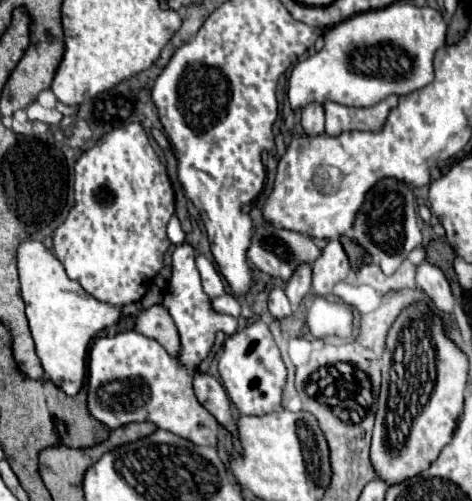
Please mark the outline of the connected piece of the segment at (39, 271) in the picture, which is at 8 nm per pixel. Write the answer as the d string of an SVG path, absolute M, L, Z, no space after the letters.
M23 240L17 248L17 270L29 328L35 340L37 356L45 374L65 394L75 396L85 378L85 356L91 338L103 328L115 324L121 316L119 308L97 302L77 282L69 280L63 266L53 258L41 242Z

